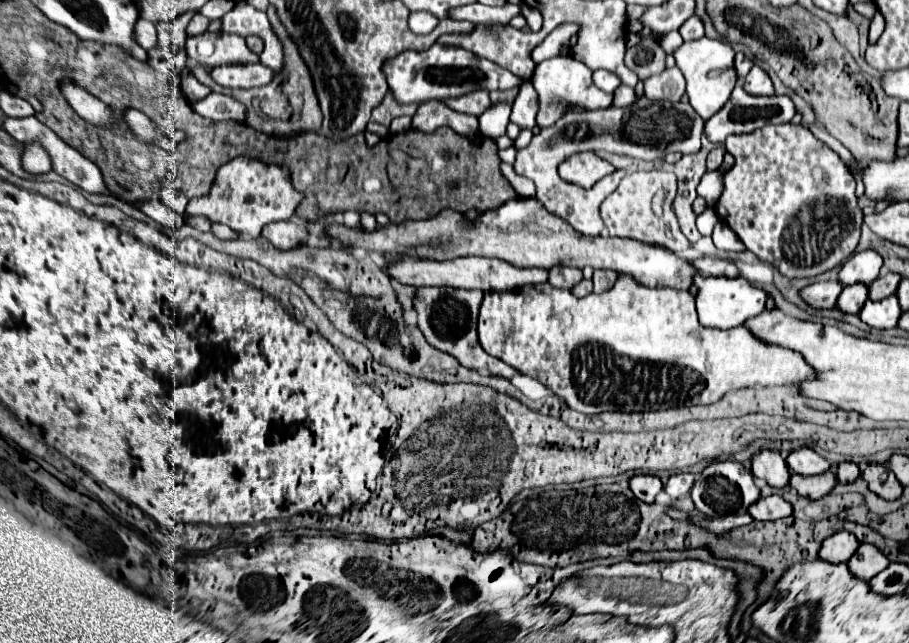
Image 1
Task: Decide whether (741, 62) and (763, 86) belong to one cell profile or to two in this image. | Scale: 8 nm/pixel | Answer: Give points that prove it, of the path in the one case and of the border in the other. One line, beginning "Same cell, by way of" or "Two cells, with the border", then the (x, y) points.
Two cells, with the border (742, 82), (744, 81), (744, 78), (748, 75), (748, 72), (752, 69), (752, 66), (754, 65)

